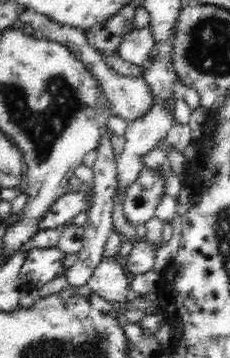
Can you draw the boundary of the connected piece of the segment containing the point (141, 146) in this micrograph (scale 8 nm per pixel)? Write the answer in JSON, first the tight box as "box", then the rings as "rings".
{"box":[117,102,176,192],"rings":[[[154,102],[152,108],[150,108],[144,116],[127,122],[124,135],[125,144],[121,154],[117,158],[118,186],[123,192],[130,183],[135,181],[135,178],[142,172],[142,170],[146,168],[144,163],[142,163],[142,156],[147,152],[150,152],[159,140],[166,137],[166,134],[168,134],[170,128],[172,128],[172,125],[176,123],[174,121],[173,110],[174,106],[169,108],[169,106],[165,106],[165,104]]]}

